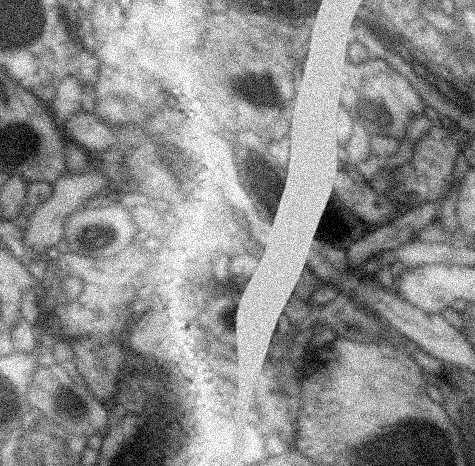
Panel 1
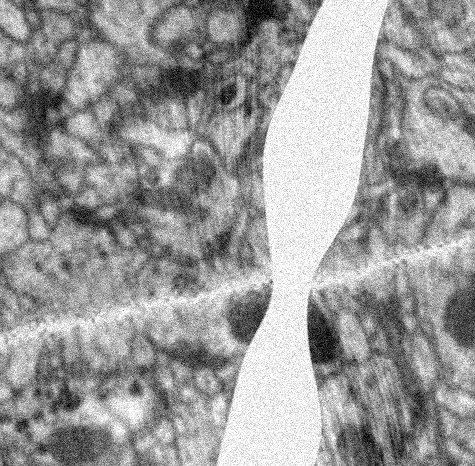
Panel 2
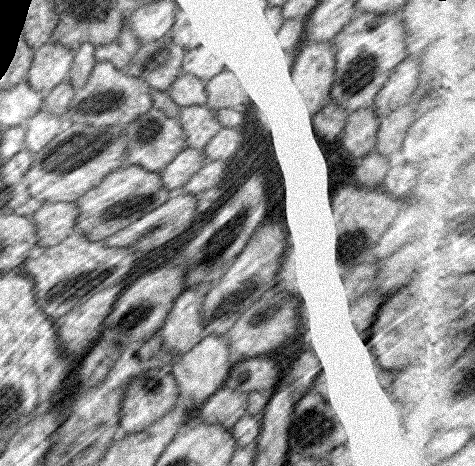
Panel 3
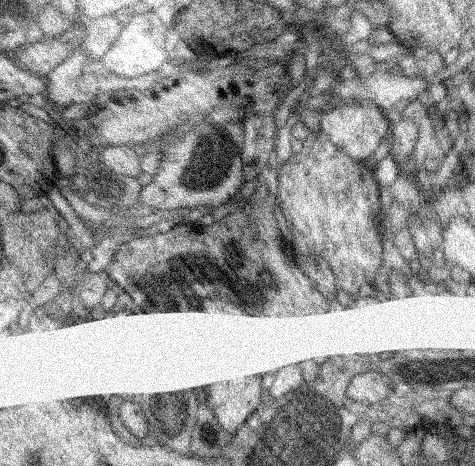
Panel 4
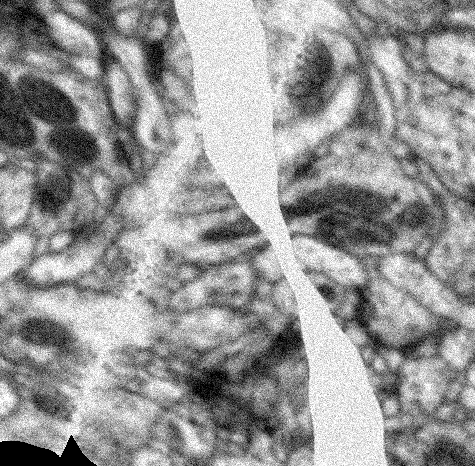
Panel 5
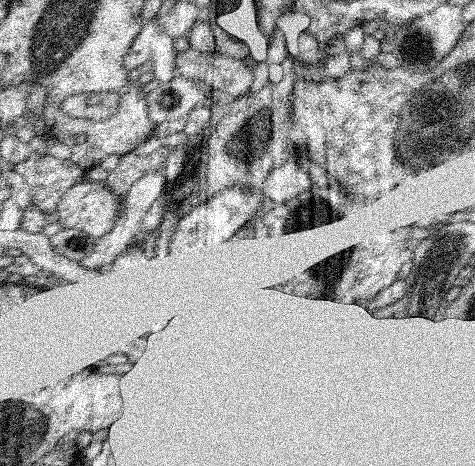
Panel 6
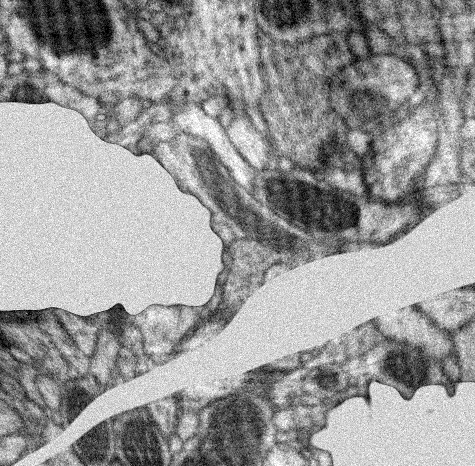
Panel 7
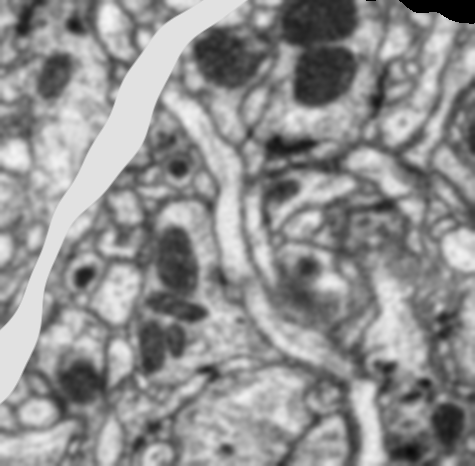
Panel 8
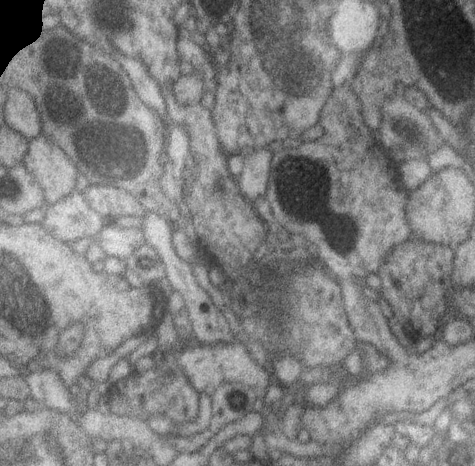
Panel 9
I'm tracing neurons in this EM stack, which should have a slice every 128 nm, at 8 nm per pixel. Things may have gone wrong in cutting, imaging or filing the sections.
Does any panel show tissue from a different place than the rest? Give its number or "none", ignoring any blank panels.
3

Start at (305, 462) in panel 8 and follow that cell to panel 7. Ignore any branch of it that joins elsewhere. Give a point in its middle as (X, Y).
(375, 89)

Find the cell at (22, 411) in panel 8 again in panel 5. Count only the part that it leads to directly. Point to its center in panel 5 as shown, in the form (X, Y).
(458, 347)

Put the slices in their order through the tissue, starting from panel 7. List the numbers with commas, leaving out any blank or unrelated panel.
7, 1, 6, 9, 2, 5, 8, 4

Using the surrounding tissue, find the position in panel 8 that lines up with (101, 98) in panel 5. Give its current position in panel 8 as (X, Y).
(330, 139)

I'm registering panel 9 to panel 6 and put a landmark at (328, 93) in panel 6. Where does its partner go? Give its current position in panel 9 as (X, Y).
(221, 104)

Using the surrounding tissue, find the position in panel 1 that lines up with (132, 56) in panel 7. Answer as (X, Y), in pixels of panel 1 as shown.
(66, 48)

